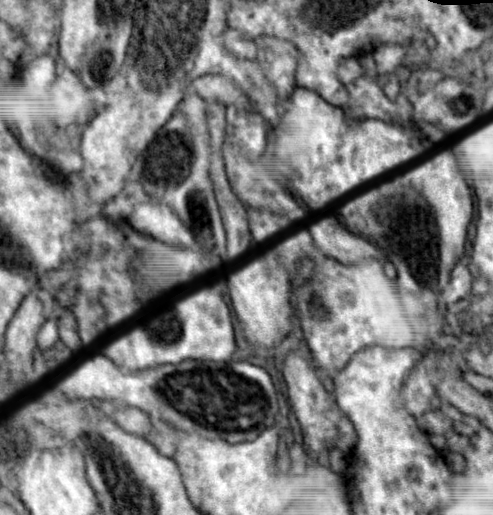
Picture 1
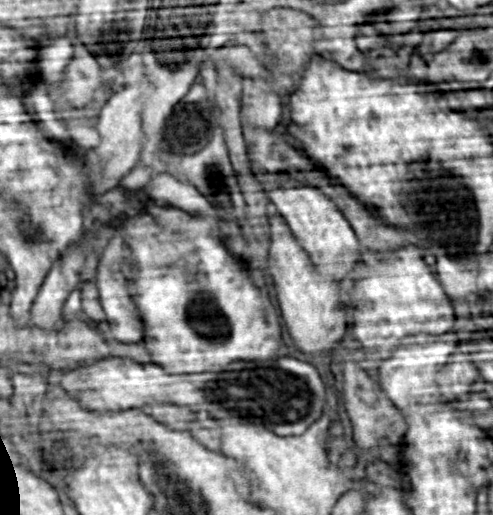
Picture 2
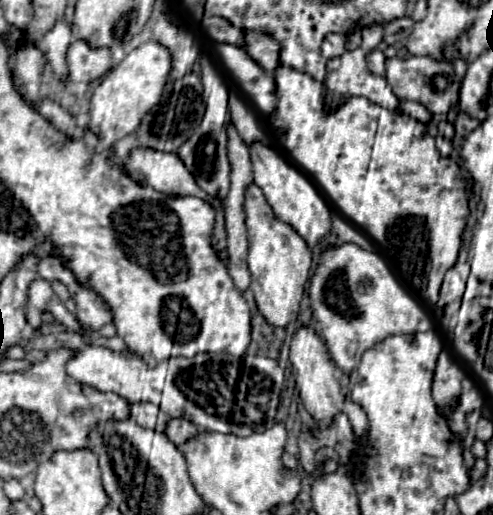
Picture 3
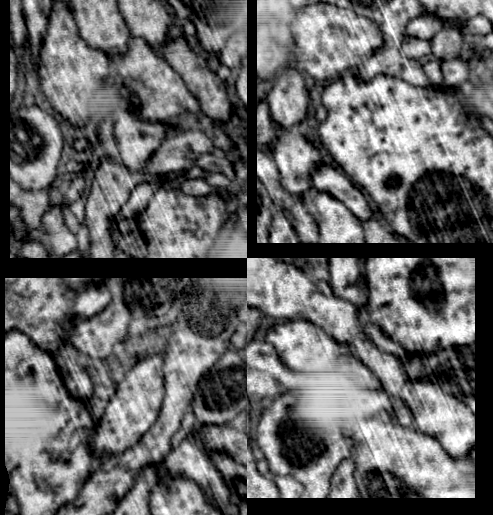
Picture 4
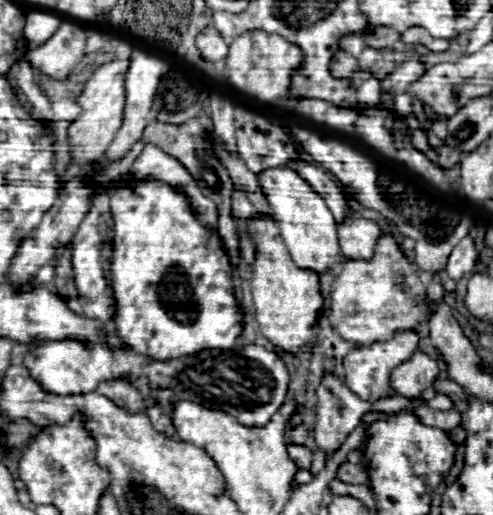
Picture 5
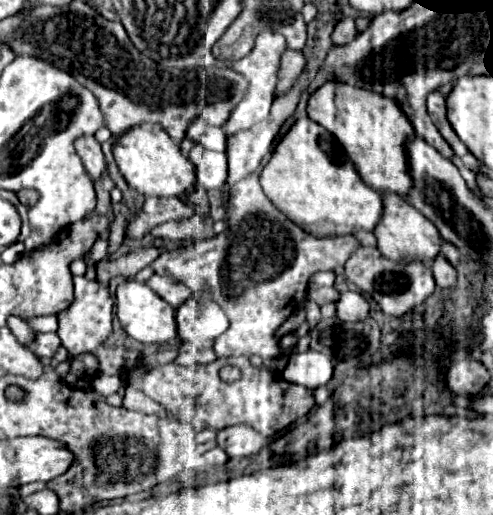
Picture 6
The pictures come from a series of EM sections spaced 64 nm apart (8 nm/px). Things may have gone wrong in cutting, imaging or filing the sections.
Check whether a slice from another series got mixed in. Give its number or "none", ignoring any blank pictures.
6

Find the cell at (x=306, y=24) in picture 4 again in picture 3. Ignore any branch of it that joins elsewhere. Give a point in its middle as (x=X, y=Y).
(x=264, y=50)

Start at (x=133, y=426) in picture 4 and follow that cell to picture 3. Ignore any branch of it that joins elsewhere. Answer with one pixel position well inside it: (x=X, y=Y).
(x=130, y=90)

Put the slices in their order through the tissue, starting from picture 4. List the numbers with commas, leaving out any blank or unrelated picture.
4, 5, 2, 1, 3

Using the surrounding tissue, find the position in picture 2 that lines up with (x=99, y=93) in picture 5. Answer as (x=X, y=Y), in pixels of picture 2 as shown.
(x=115, y=121)

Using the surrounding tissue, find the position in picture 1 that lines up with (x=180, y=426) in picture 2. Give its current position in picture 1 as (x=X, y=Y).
(x=130, y=425)

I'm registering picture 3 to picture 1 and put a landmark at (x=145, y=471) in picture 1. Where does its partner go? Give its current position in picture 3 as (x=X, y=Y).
(x=152, y=459)

